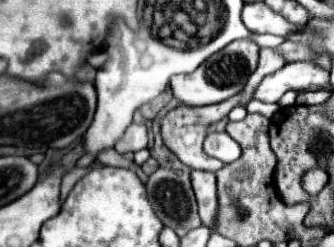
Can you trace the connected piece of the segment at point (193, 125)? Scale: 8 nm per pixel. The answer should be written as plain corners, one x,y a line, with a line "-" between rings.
241,96
229,98
225,102
219,104
211,104
211,106
203,106
203,108
175,108
171,110
163,122
161,122
161,134
165,140
165,146
169,146
169,150
173,150
177,154
177,158
187,164
193,170
205,170
205,172
217,172
223,162
219,162
217,158
211,158
205,154
203,150
203,138
205,138
205,128
217,120
221,120
225,114
229,114
237,104
239,104

